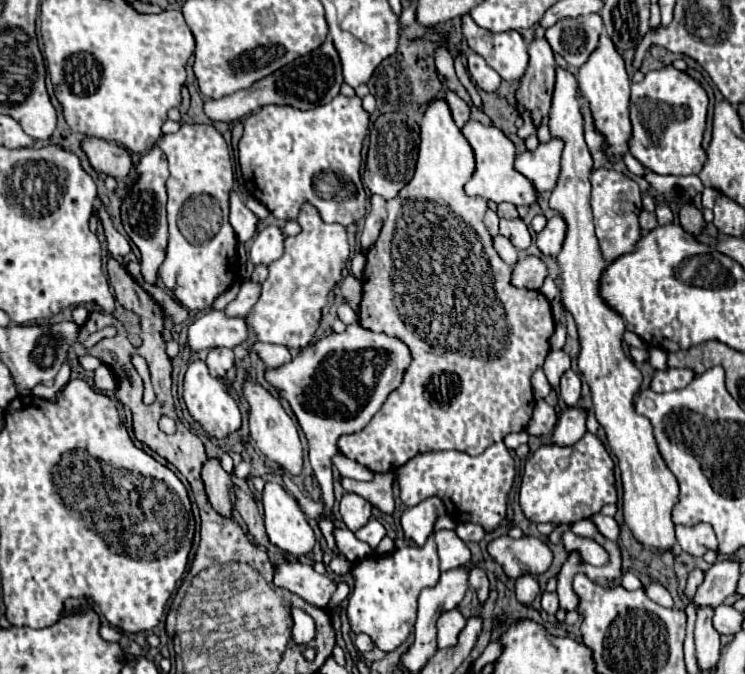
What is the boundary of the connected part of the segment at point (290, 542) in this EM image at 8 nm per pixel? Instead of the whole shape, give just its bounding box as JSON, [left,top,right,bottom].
[262,482,314,556]

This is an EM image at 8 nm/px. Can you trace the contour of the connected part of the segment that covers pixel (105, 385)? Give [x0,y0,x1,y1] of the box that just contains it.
[94,363,116,392]

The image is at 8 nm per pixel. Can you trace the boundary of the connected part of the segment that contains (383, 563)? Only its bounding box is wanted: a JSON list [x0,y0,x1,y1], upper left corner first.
[346,536,440,652]

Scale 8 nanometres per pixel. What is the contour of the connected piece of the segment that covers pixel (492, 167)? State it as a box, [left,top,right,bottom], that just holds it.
[462,120,536,206]

